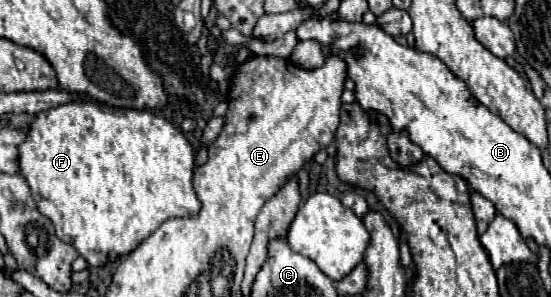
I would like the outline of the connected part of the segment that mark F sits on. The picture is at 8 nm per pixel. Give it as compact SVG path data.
M74 100L50 110L40 112L34 122L30 124L30 132L26 142L20 146L20 174L26 178L32 196L38 204L38 210L48 216L56 228L56 236L68 244L72 244L80 256L86 258L88 266L104 266L116 258L122 258L126 254L130 254L144 238L148 238L156 226L160 226L164 220L172 218L172 216L198 216L202 202L198 200L194 186L192 186L192 172L194 172L194 150L190 146L190 142L186 140L186 136L174 128L164 116L158 116L154 112L148 110L120 110L120 108L112 108L106 104L98 104L92 100Z

